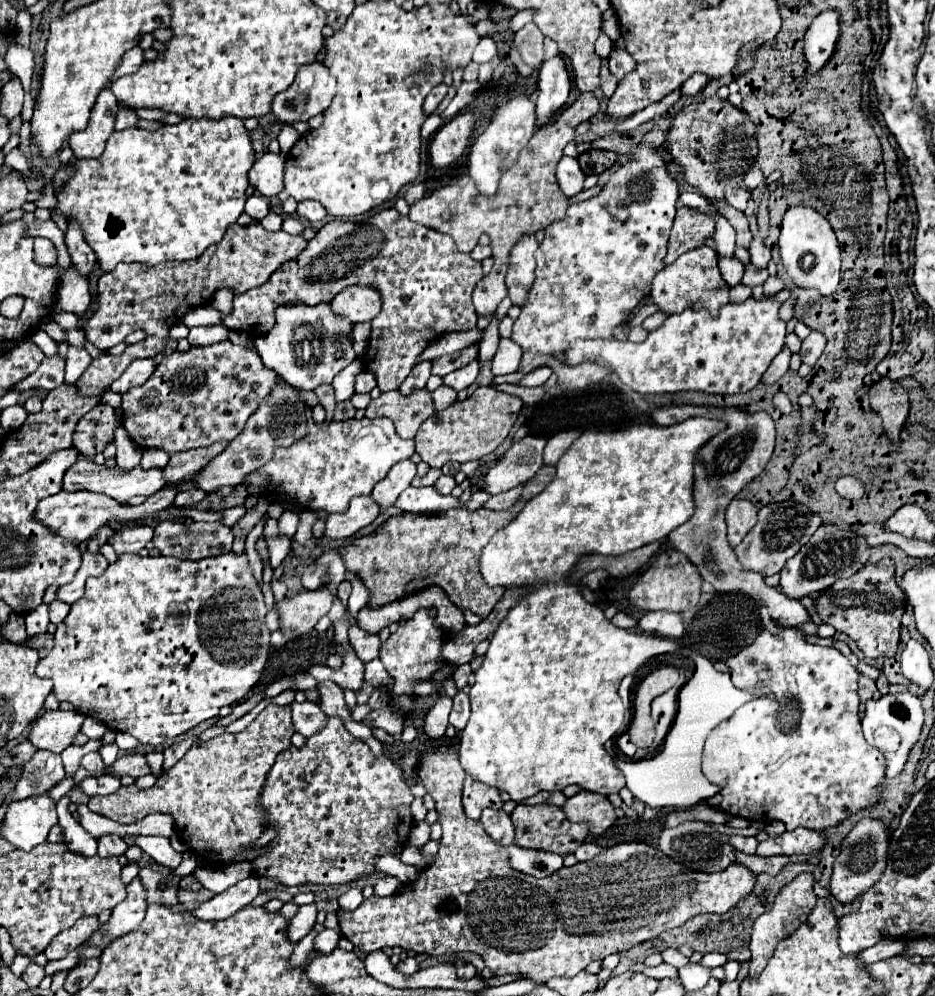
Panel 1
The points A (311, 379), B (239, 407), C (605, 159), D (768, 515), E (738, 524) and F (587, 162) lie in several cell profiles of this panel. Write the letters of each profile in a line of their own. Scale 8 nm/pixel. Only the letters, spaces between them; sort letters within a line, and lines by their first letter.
A
B
C F
D
E

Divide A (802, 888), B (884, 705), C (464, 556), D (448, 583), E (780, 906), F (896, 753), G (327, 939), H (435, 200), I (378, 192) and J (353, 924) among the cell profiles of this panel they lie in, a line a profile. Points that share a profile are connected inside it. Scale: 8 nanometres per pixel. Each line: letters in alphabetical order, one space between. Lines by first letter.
A E
B F
C D
G
H
I
J

